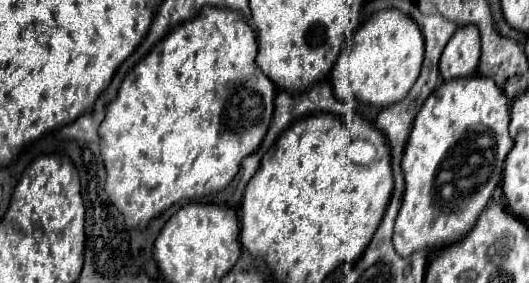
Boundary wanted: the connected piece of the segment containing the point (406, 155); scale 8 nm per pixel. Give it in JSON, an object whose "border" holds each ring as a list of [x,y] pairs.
{"border":[[[467,76],[443,82],[433,96],[425,100],[413,122],[413,130],[403,152],[401,166],[405,174],[405,192],[393,234],[393,246],[397,254],[409,256],[419,250],[431,252],[433,248],[459,242],[475,226],[493,190],[501,182],[503,162],[511,146],[513,138],[509,136],[509,102],[501,88],[493,84],[493,80],[485,80],[485,76]]]}

